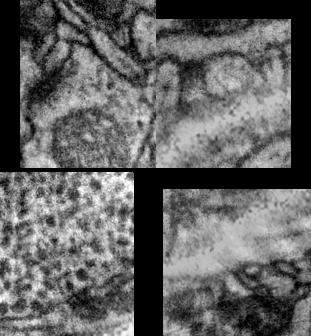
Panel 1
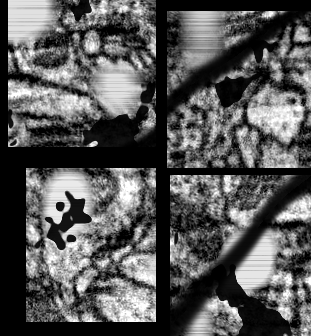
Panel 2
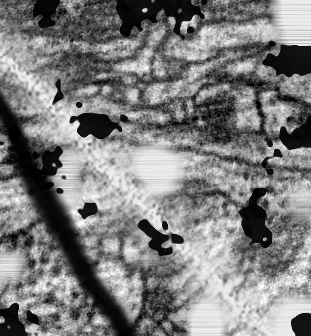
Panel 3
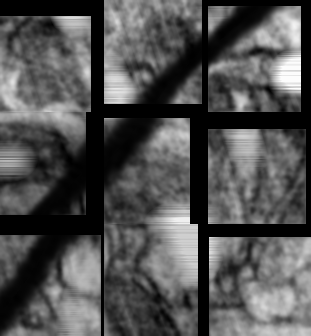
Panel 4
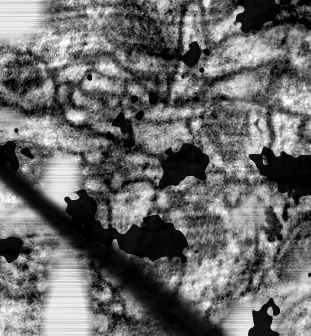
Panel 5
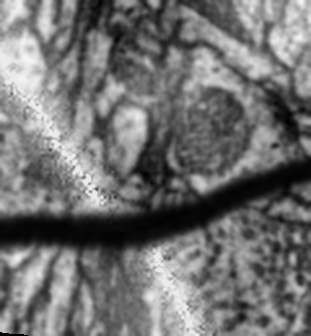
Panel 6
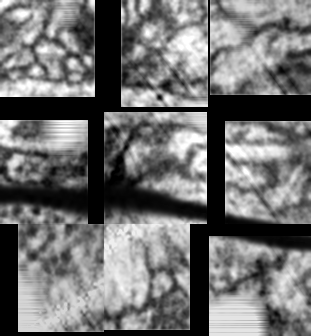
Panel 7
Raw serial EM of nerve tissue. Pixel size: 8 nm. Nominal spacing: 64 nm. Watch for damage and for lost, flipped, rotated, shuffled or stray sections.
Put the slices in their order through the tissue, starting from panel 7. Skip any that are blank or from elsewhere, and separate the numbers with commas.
7, 1, 6, 2, 4, 5, 3

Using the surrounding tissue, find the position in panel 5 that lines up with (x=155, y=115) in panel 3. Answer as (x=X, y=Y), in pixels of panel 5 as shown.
(x=166, y=131)

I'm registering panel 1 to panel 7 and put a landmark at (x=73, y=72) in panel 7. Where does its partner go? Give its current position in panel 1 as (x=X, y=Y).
(x=256, y=278)

